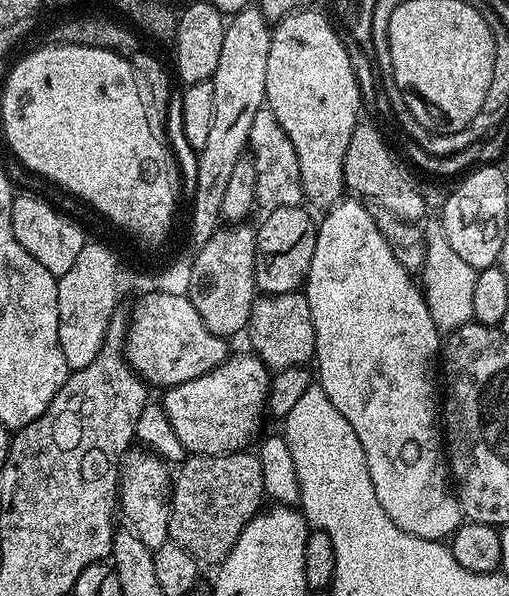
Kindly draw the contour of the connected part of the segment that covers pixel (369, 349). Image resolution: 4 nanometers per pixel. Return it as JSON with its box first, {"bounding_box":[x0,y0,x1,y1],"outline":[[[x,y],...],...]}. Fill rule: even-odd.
{"bounding_box":[306,198,462,541],"outline":[[[344,198],[327,209],[324,221],[319,221],[316,230],[314,258],[310,258],[310,270],[306,281],[306,295],[310,302],[314,334],[316,335],[316,354],[314,357],[318,383],[326,390],[326,398],[338,406],[342,418],[354,426],[354,434],[358,434],[358,442],[362,442],[362,450],[366,454],[366,466],[370,470],[370,482],[374,482],[374,494],[378,494],[378,502],[382,502],[382,510],[390,514],[390,518],[402,530],[427,540],[447,541],[462,523],[460,502],[456,499],[453,485],[450,483],[450,469],[446,455],[446,441],[442,435],[442,404],[438,399],[438,357],[442,352],[442,333],[437,328],[434,318],[430,318],[430,310],[424,301],[424,293],[413,277],[394,258],[394,250],[382,238],[382,230],[370,218],[367,207],[359,199]]]}

